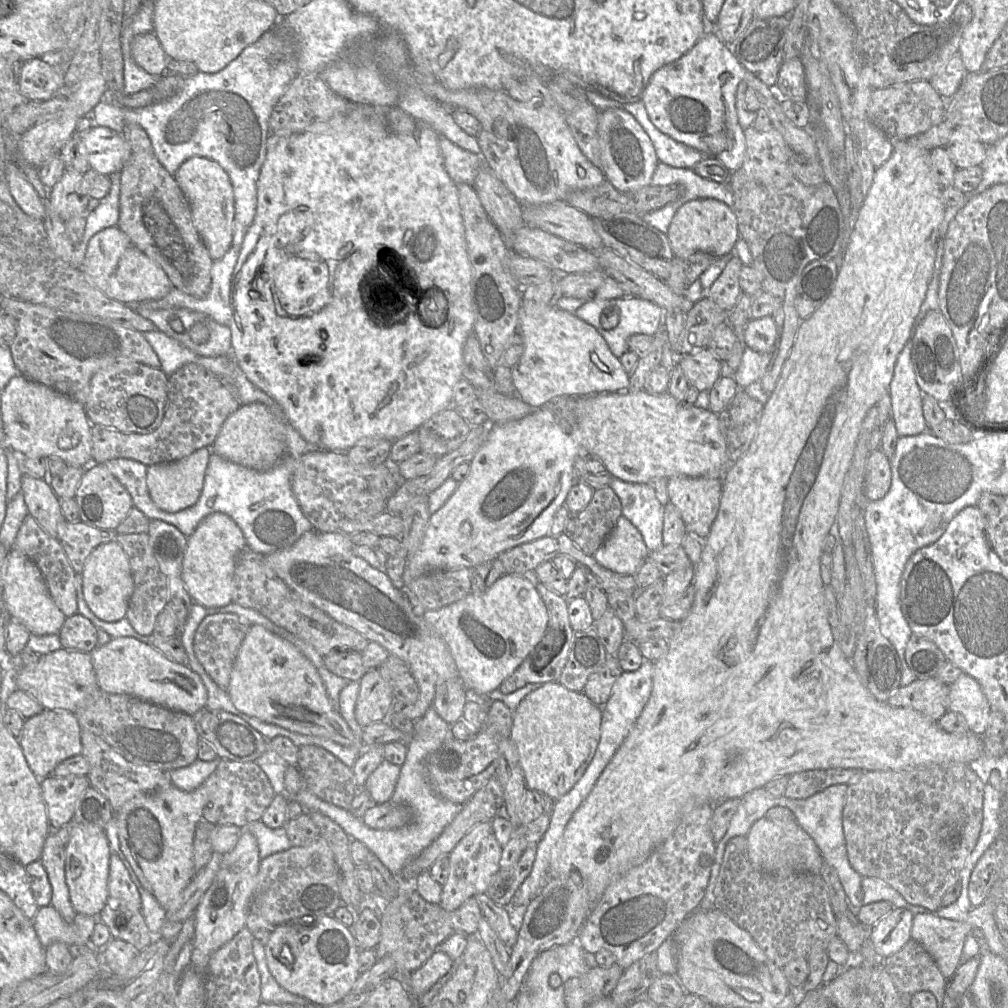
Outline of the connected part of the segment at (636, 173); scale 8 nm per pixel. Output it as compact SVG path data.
M609 108L599 111L597 131L605 179L622 193L649 186L659 160L649 136L638 121L625 110Z

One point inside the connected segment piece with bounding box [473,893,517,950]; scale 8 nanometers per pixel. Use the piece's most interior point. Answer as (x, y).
(497, 916)

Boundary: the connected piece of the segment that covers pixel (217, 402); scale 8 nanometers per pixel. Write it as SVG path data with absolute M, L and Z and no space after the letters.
M185 364L168 377L168 395L161 424L149 434L125 433L94 424L91 426L92 462L126 458L150 465L176 462L201 448L210 448L227 418L239 409L239 400L231 388L201 365Z

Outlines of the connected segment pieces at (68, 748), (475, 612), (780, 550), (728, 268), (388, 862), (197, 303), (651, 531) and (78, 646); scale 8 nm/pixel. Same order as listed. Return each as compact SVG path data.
M43 710L26 719L18 741L30 769L39 779L50 776L64 760L82 754L81 728L75 714L68 710Z
M535 572L531 577L504 574L482 594L471 592L457 602L437 610L426 610L424 613L424 621L447 644L466 689L488 697L488 694L498 689L542 640L548 624L548 611L535 588L536 581Z
M913 139L895 141L889 159L876 168L871 187L858 212L834 287L823 304L801 321L777 384L764 404L753 441L748 450L737 461L731 462L724 473L719 510L705 539L701 557L694 566L694 602L689 614L680 621L680 630L669 640L667 653L654 661L649 700L551 852L549 877L570 875L571 871L578 871L586 884L592 909L614 878L642 864L673 833L680 817L697 805L715 805L728 799L741 799L746 793L763 788L774 778L807 770L835 768L893 771L957 762L969 764L981 756L998 757L1005 753L1003 738L986 737L971 731L949 733L939 726L938 721L912 708L894 707L877 700L861 682L852 661L844 655L833 637L828 621L825 584L820 572L822 543L836 520L844 478L852 461L862 420L867 410L889 392L896 359L909 338L932 277L938 230L944 218L945 206L942 202L944 188L935 181L930 151L917 146Z
M734 256L725 266L714 283L705 289L706 297L711 298L721 309L731 311L742 290L739 285L739 275L743 263Z
M432 705L420 719L415 721L414 732L407 744L408 751L404 764L398 766L384 759L367 778L364 787L376 804L390 802L391 804L407 805L411 808L412 821L397 829L372 829L363 822L362 818L357 818L350 811L322 800L307 788L295 795L289 795L284 783L285 772L289 764L270 747L255 762L268 776L275 794L280 794L289 801L299 802L307 812L317 811L328 816L351 839L359 840L365 844L392 874L398 874L409 860L420 854L442 833L463 807L463 804L451 802L435 791L430 784L426 768L427 756L438 750L450 737L451 725L437 714Z
M279 18L276 25L266 31L255 43L246 47L236 59L231 61L221 71L217 73L199 71L192 76L184 77L181 90L165 101L143 108L132 109L113 103L110 97L106 97L95 106L91 113L91 118L95 125L110 128L118 133L123 133L127 123L140 125L149 136L158 160L170 174L175 175L182 163L189 158L205 157L216 161L222 166L227 172L233 187L235 202L233 240L227 253L221 259L213 262L211 288L208 294L204 298L196 298L172 287L171 291L162 299L139 303L142 308L151 310L190 309L204 313L217 323L230 327L233 314L232 275L241 252L244 237L256 214L257 183L267 154L270 116L276 103L299 74L295 42L292 36L285 32L281 19Z
M612 477L609 487L617 494L622 515L641 533L649 552L659 550L663 544L664 506L648 484L630 483Z
M76 613L66 617L59 631L63 649L90 653L98 646L98 628L86 617Z

